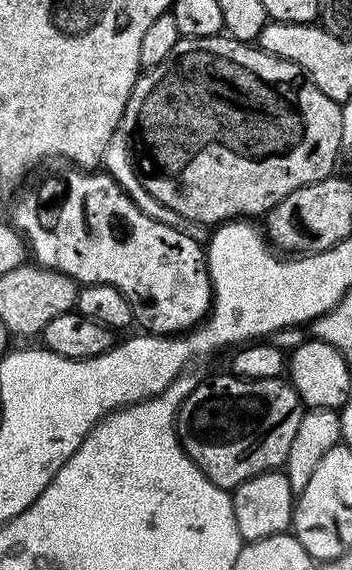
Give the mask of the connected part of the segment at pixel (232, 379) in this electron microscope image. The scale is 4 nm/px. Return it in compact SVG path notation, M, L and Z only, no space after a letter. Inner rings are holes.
M227 372L215 378L207 377L186 397L176 419L178 439L182 441L186 455L202 469L208 480L212 480L212 484L221 490L233 491L235 486L244 484L244 480L252 476L285 467L303 413L302 398L285 377L239 378L237 374Z

